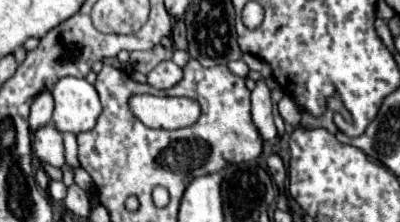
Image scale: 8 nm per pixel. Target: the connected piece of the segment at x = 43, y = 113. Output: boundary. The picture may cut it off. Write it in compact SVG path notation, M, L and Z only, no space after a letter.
M44 89L32 103L30 129L36 131L38 127L42 127L48 121L52 121L52 113L54 113L54 97L52 97L52 93L48 89Z

